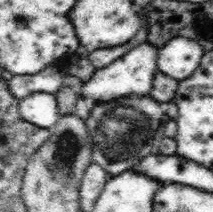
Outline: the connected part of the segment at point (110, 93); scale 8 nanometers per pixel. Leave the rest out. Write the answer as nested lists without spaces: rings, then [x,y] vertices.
[[[149,41],[142,42],[128,50],[121,58],[107,64],[105,68],[96,69],[93,77],[82,87],[83,97],[91,102],[107,102],[123,97],[140,97],[150,94],[153,80],[157,74],[158,48]]]

